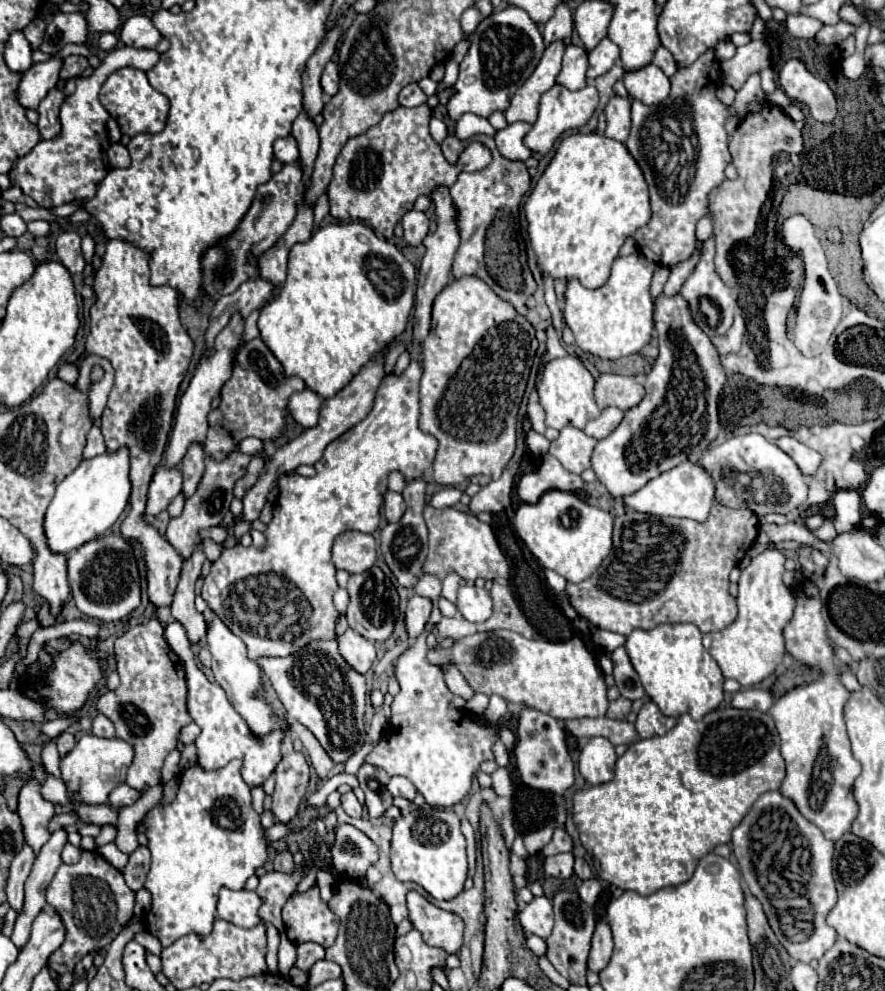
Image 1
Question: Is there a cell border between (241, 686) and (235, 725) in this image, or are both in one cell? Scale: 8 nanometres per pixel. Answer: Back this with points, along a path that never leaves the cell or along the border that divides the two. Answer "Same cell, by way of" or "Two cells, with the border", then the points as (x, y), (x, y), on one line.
Two cells, with the border (215, 682), (224, 689), (227, 700), (258, 737), (265, 737), (274, 729), (286, 731)

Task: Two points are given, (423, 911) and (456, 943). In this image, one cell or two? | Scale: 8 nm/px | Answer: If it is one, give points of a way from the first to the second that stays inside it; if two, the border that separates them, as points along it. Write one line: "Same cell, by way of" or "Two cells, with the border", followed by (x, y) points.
Same cell, by way of (440, 924)

